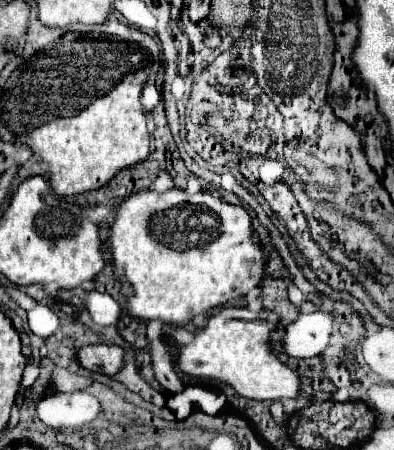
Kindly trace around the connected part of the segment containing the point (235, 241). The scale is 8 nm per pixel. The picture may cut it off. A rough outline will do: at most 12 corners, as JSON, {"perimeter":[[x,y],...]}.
{"perimeter":[[145,189],[107,241],[127,315],[185,325],[259,287],[251,217]]}

